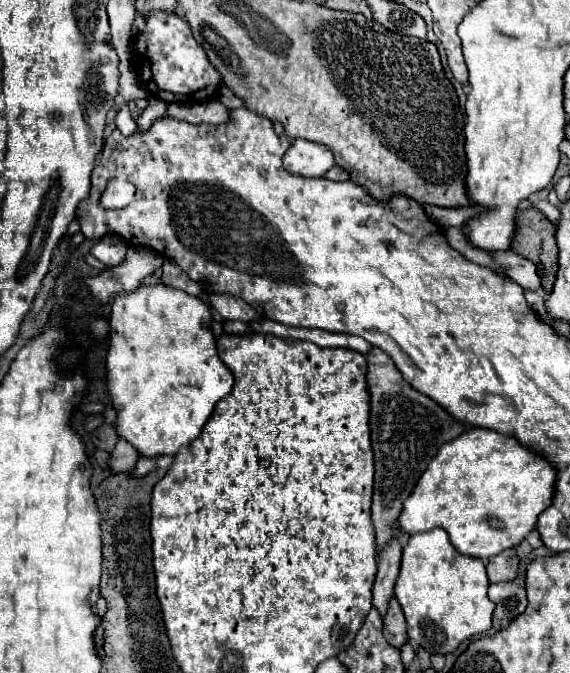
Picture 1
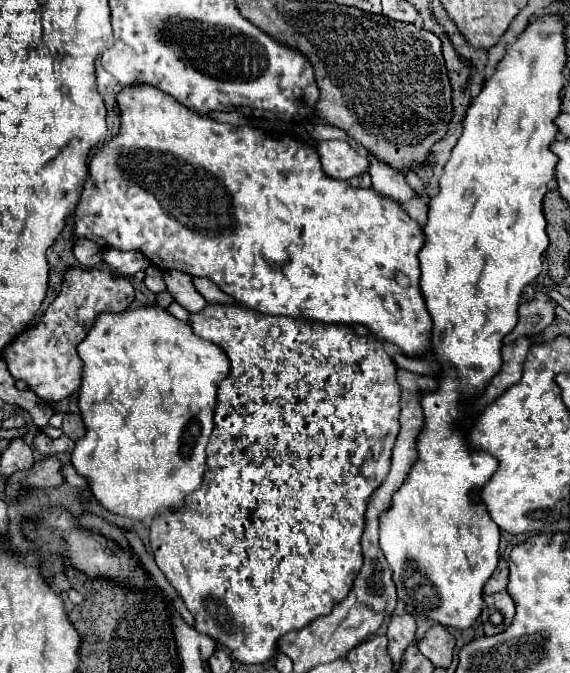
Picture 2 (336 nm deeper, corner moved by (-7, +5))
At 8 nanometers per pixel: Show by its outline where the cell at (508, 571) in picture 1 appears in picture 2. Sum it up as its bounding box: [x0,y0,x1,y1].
[483,559,509,595]

